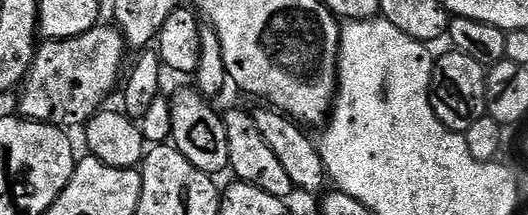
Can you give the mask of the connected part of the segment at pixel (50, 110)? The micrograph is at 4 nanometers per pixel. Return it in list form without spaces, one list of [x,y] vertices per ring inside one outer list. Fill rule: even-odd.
[[[99,23],[92,31],[67,41],[39,44],[30,73],[20,86],[22,98],[18,105],[22,108],[19,109],[21,116],[27,121],[43,121],[45,125],[56,125],[67,131],[73,130],[73,125],[85,126],[105,106],[102,104],[109,99],[110,92],[119,88],[126,53],[126,40],[110,23]]]

